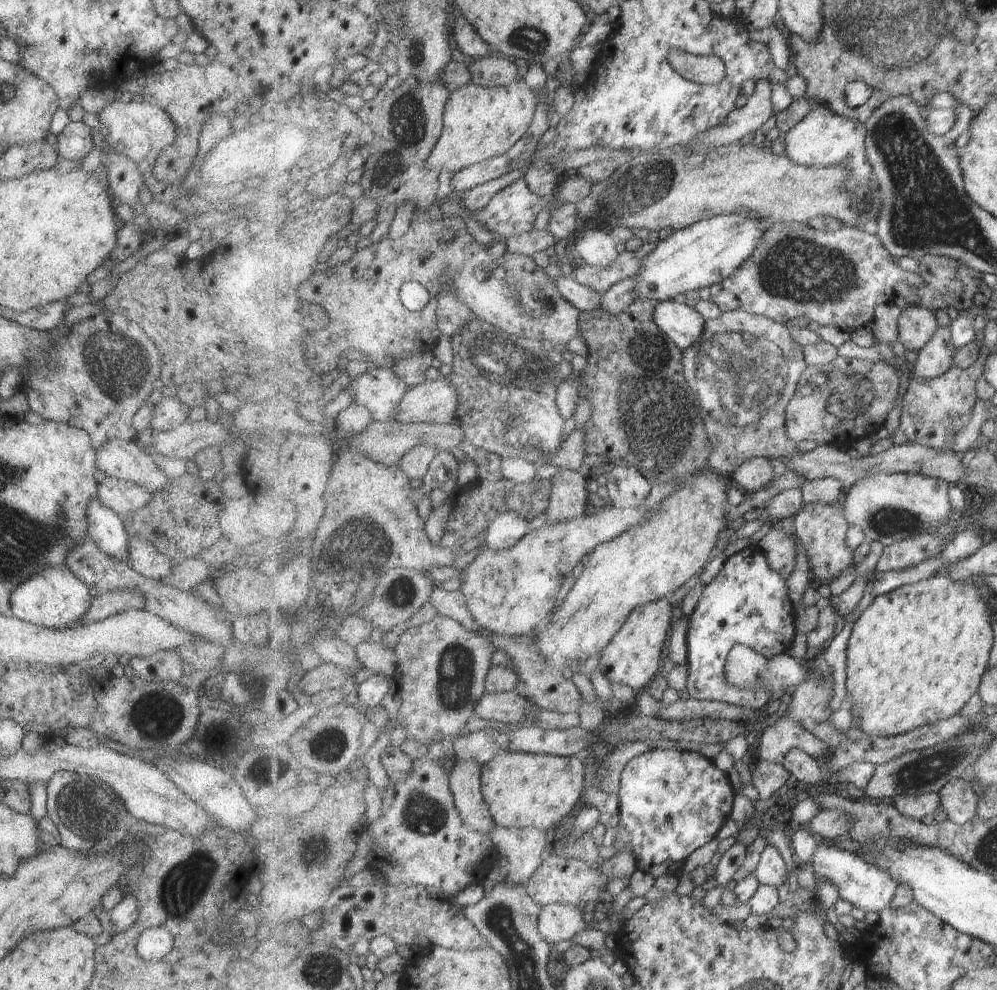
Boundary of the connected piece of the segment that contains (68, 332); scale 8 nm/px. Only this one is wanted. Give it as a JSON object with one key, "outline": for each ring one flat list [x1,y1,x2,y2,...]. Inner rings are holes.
{"outline":[[106,310,72,324,64,331,62,340,52,344,52,352,51,358,58,362,55,370,53,367,51,371,31,367,26,372,28,377,22,390,30,411,39,414,45,421,83,429,90,436,95,450,111,439,131,441,135,434,130,425,132,414,144,404,159,377,160,350,153,346,152,339,136,322]]}

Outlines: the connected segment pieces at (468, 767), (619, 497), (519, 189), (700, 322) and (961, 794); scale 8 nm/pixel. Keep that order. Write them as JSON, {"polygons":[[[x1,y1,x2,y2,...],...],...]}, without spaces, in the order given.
{"polygons":[[[457,759,449,773,457,808,467,826,474,831,490,834,496,822,482,793,481,762]],[[631,464,608,466,606,474,608,503,615,507,632,509,641,506,651,492,653,482]],[[519,179,500,190,483,210,473,212,473,219,505,241,535,230,545,202,546,198,535,194,524,179]],[[672,299,657,304,654,321,682,351,696,344,707,322,697,309]],[[953,779,939,792,947,818,963,826,977,816,978,794,968,779]]]}

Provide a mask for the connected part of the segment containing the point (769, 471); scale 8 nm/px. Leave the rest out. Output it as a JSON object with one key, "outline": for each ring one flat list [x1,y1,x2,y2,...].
{"outline":[[755,457,745,461,730,478,734,478,737,487,746,494,759,492,773,480,773,465,765,457]]}

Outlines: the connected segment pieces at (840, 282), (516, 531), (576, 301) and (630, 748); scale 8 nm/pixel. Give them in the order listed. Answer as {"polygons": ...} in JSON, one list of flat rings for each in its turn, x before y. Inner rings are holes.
{"polygons":[[[785,222,785,224,776,224,769,226,765,230,764,235,758,242,757,249,755,249,749,258,740,266,739,269,733,273,731,278,726,278,723,282,710,286,710,299,719,306,722,312,727,312,733,309,742,308,750,313,756,315,763,315,767,318,773,319,775,322,787,325,789,320,795,320,802,316,808,316,810,322,813,322,814,326,830,326,835,327,841,331,848,333,853,332,859,327,873,327,875,328,877,316,876,308,880,304,893,303,895,299,896,286,900,282,907,283,912,287,920,287,925,285,923,277,917,273,906,271,903,268,897,266,893,260,891,260,892,254,884,247,884,244,880,241,880,238,874,234,869,234,866,231,857,230,856,228,843,228,839,232,819,232,819,230,813,230,811,226,807,224,797,224,797,222]],[[509,511,500,514,488,528,486,548,496,551,515,546,528,532,529,521,518,512]],[[559,275,554,283,563,298,578,308,581,313,599,310,602,299,601,293,591,290,591,287,587,285,579,284,569,275]],[[639,740,639,742,623,744,619,749,614,749,610,753,601,755,602,781,598,788,603,792,620,792,620,780,622,772,627,763,633,760,633,757,638,757,640,754,649,752,653,749,650,742]]]}

